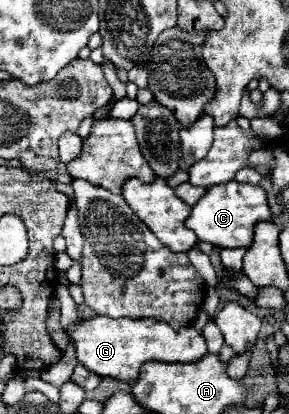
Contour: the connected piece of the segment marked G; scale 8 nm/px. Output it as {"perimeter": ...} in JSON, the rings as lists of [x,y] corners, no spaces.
{"perimeter":[[[94,316],[78,320],[66,328],[66,334],[72,338],[78,362],[84,364],[98,376],[114,376],[124,382],[138,380],[140,366],[148,360],[162,362],[194,362],[206,354],[206,342],[202,334],[194,328],[182,328],[176,332],[172,326],[154,320],[154,318],[108,318]]]}

